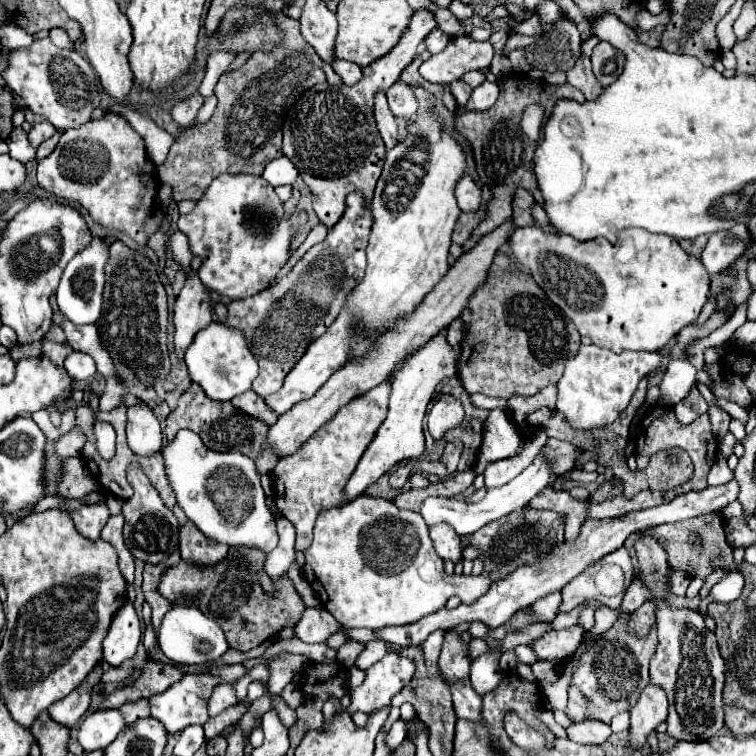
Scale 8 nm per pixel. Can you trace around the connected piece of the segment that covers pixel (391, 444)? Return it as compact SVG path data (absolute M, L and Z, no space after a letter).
M442 331L442 337L432 337L418 353L410 357L410 361L406 361L406 365L402 365L398 377L392 383L388 415L378 427L372 443L364 451L356 471L346 483L346 491L344 491L346 501L352 501L358 495L362 495L368 485L376 483L378 477L390 471L396 463L420 459L424 455L426 447L424 447L422 421L426 415L426 405L432 401L436 385L442 379L456 375L456 361L458 361L458 347L450 347L450 343L446 341L446 331Z

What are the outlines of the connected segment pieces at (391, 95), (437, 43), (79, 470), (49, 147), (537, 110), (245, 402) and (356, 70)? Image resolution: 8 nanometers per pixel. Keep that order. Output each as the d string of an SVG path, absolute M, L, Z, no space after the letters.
M400 79L386 91L386 99L388 99L390 111L394 113L394 117L410 117L418 109L418 103L416 103L410 87L406 83L402 83Z
M432 29L426 37L424 37L424 45L426 45L426 49L430 51L430 53L438 53L438 51L442 51L446 45L448 45L448 37L440 31L440 29Z
M70 457L64 461L62 469L62 481L58 485L58 493L68 499L84 499L92 491L102 491L102 485L98 485L92 477L86 475L84 463L80 457Z
M54 133L50 139L46 139L46 141L38 147L38 151L36 151L36 159L42 159L44 155L50 155L50 153L54 151L54 147L56 147L58 139L60 139L60 133Z
M528 105L526 111L522 113L522 131L532 139L538 141L540 137L540 129L542 129L542 121L544 121L544 109L540 105Z
M252 389L246 391L246 393L240 395L240 397L234 397L232 405L234 405L238 411L242 411L242 413L246 413L246 415L250 415L250 417L262 419L262 421L268 423L268 425L272 425L274 419L276 419L276 415L272 415L272 413L266 409L266 405L262 403L262 399L260 399Z
M334 59L332 61L332 69L340 75L340 79L348 85L352 85L354 81L358 81L358 77L362 77L362 71L358 65L350 63L350 61L344 61L344 59Z

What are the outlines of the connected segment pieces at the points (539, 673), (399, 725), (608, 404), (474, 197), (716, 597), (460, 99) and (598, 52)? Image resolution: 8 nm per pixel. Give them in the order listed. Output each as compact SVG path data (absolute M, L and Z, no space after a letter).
M538 661L538 663L534 663L534 665L532 665L532 671L534 671L534 675L536 675L538 681L544 679L544 681L554 683L554 681L560 677L556 665L550 663L550 661Z
M399 719L387 733L385 742L391 750L394 750L405 740L406 735L406 724L402 719Z
M580 345L578 353L566 361L562 379L558 381L556 411L564 415L568 425L578 431L590 431L610 425L630 403L640 379L648 377L662 365L660 353L610 353L596 345Z
M460 177L456 189L454 189L454 195L456 195L456 201L458 201L458 207L462 211L474 211L480 207L480 187L468 177Z
M738 570L728 573L714 585L709 595L700 602L698 612L703 616L707 616L708 603L719 602L720 600L729 603L738 599L743 587L744 578Z
M456 81L456 83L450 85L450 93L452 93L456 105L458 105L458 107L464 107L464 105L468 103L468 99L470 99L472 87L466 85L466 83L462 83L462 81Z
M600 41L594 47L590 61L592 61L592 73L602 83L602 87L614 83L624 67L622 53L616 47L612 47L608 41Z

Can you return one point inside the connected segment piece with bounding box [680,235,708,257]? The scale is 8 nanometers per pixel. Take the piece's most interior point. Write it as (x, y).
(695, 246)

